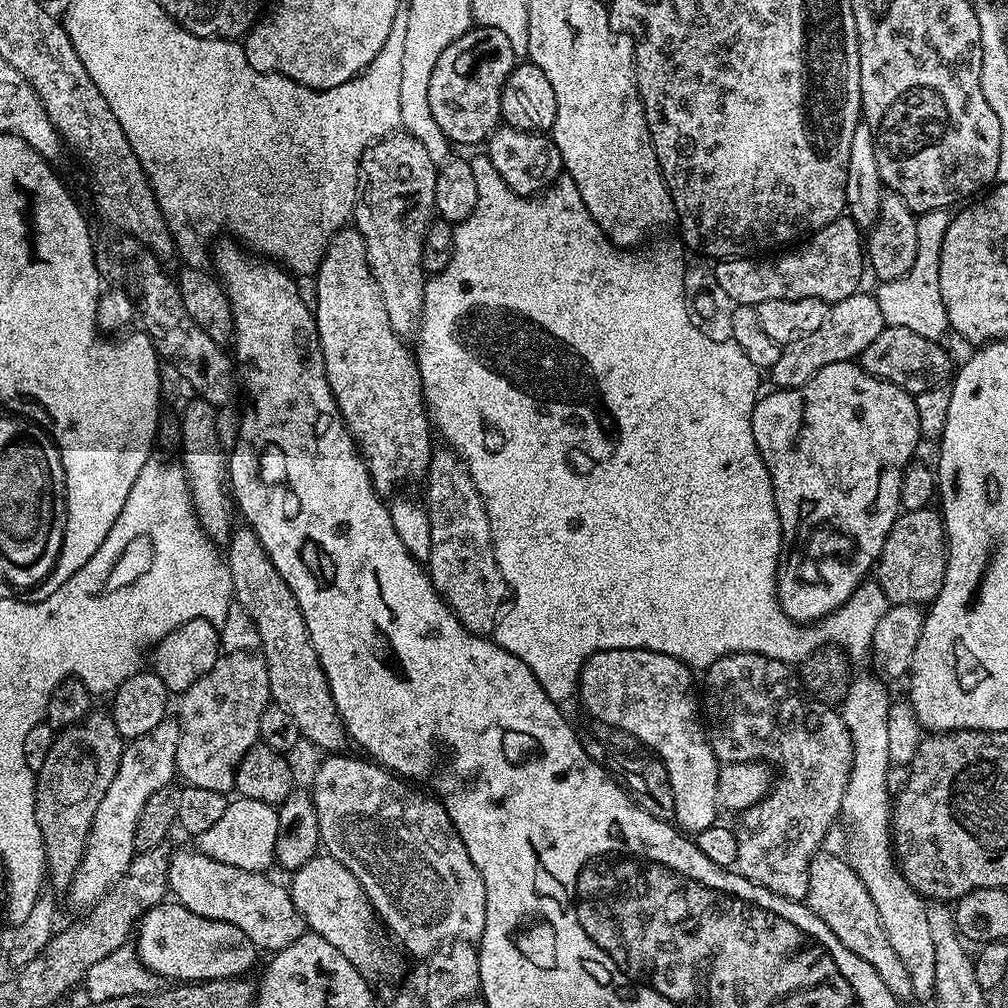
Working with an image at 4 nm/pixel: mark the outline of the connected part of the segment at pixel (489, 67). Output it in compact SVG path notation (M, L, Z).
M473 26L442 50L438 62L434 62L434 74L430 74L430 114L434 114L434 122L442 126L442 134L446 134L449 142L483 145L501 127L502 86L506 86L506 78L517 63L518 54L510 46L510 38L498 26Z

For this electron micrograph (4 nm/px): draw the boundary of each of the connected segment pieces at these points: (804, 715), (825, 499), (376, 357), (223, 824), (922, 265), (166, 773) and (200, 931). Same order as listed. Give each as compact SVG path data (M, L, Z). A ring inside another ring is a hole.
M735 652L729 656L718 658L706 671L704 676L704 692L702 688L702 716L706 721L706 735L708 743L717 754L732 752L728 754L760 754L756 752L768 752L767 759L771 767L778 770L778 779L773 783L768 795L764 796L758 803L750 806L745 812L739 813L737 824L734 824L734 831L738 838L738 858L734 868L740 875L770 890L779 896L785 896L788 900L807 901L808 898L808 867L812 861L812 853L821 851L824 835L828 832L828 827L835 822L836 816L842 812L842 798L844 791L848 788L848 775L852 769L852 739L848 733L849 728L844 725L843 715L833 705L823 704L820 700L813 700L807 692L804 691L800 677L789 665L783 664L780 660L766 658L762 654L753 652Z
M843 360L834 362L830 366L822 366L822 370L818 370L818 374L814 374L814 378L810 378L810 382L802 386L772 390L769 396L761 395L756 401L756 409L752 415L752 429L762 462L772 479L774 502L780 519L780 559L776 561L776 597L780 609L797 624L810 624L823 620L825 616L841 608L850 598L850 594L854 594L859 584L865 583L867 576L864 575L867 572L869 575L875 569L882 554L884 540L890 534L897 516L902 511L900 506L902 474L917 455L916 447L922 444L916 401L913 393L872 376L869 372L865 372L859 363Z
M345 226L335 229L320 264L314 273L316 279L316 304L314 300L314 315L316 329L320 339L320 349L324 359L326 382L336 399L340 417L344 426L356 441L360 455L368 465L368 473L372 485L381 494L395 493L396 484L403 480L416 480L425 475L428 463L434 451L432 434L434 428L426 411L424 390L420 383L420 370L415 359L404 346L405 341L390 326L390 317L386 315L386 305L382 302L382 294L378 290L378 282L368 265L364 239L355 227Z
M233 799L226 806L226 814L200 836L195 837L195 847L203 856L238 866L242 870L267 873L276 859L278 838L278 811L273 805L257 800Z
M935 208L929 212L922 212L917 215L916 225L918 226L918 254L914 258L914 266L910 266L910 270L902 278L897 280L885 280L879 285L880 289L875 289L874 295L876 301L878 302L878 310L882 310L882 318L884 319L885 325L887 326L906 326L906 330L914 330L914 334L922 334L922 338L930 338L934 341L939 341L941 339L940 335L945 331L949 331L950 325L947 320L946 308L943 306L942 293L939 289L939 260L940 251L942 250L942 238L946 235L947 227L950 226L952 221L953 213L951 211L945 210L943 208Z
M166 718L158 722L158 726L150 730L150 734L142 734L125 747L118 766L118 774L114 774L114 782L110 782L110 790L106 790L106 798L102 798L94 814L82 862L68 888L74 907L81 910L91 908L108 893L108 887L115 880L124 876L137 851L134 830L138 826L138 814L142 814L142 806L146 806L146 798L150 798L150 794L158 790L169 787L177 775L176 755L179 737L179 723L175 719Z
M175 902L158 904L142 917L134 932L134 947L140 961L157 978L165 976L168 982L240 978L248 974L258 955L256 944L238 926L194 914Z

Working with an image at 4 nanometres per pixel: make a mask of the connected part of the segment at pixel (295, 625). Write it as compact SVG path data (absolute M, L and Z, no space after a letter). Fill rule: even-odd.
M240 526L233 531L228 537L226 559L235 603L244 607L258 626L259 651L270 674L271 703L275 707L277 704L284 716L294 718L294 726L298 726L305 741L325 748L325 753L339 753L343 749L340 747L346 744L344 721L334 706L328 679L318 662L318 654L310 642L302 610L290 586L286 586L278 570L274 570L274 562L270 562L252 528Z

